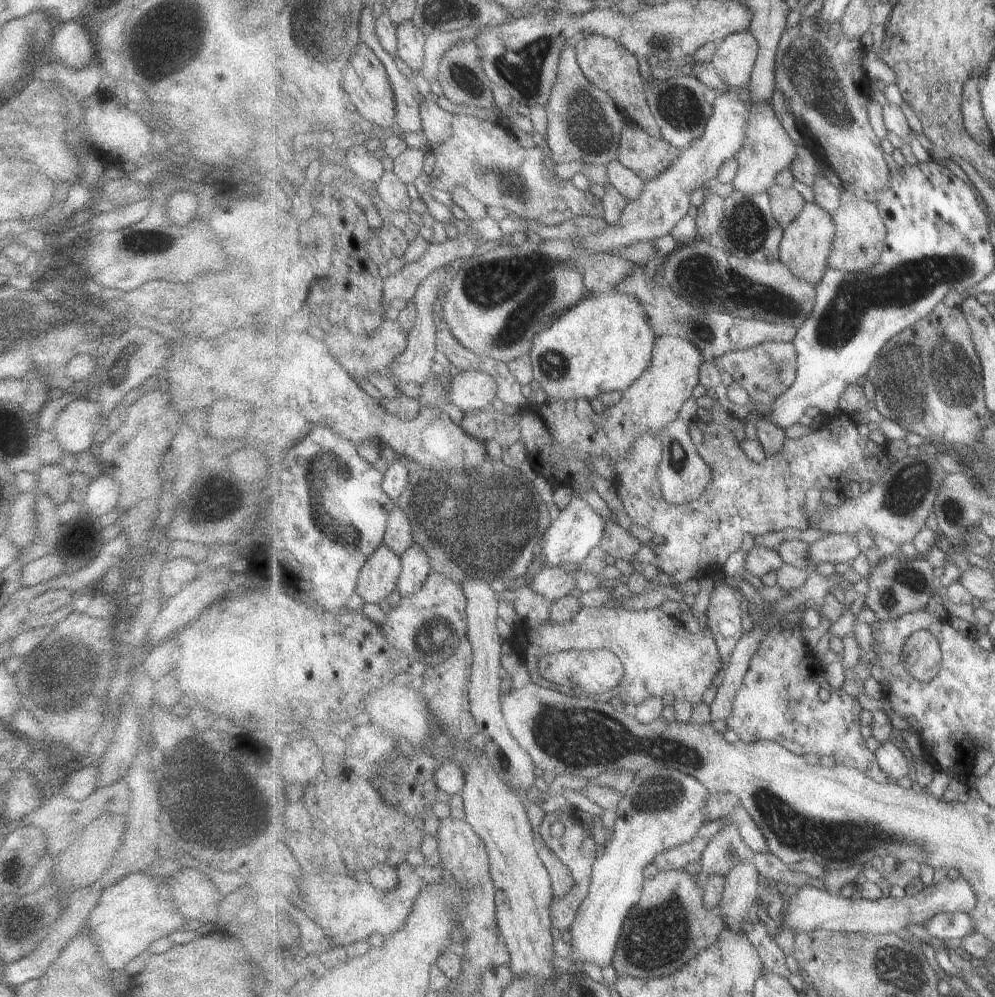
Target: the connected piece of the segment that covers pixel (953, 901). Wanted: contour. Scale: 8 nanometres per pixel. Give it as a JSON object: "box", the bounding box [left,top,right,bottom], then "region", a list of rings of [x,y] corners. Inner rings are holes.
{"box":[782,876,977,934],"region":[[[963,876],[955,880],[944,880],[925,886],[916,895],[905,895],[903,898],[881,896],[878,899],[856,899],[830,894],[817,883],[800,888],[788,898],[786,912],[782,916],[782,928],[789,928],[795,933],[811,933],[817,929],[837,932],[868,932],[875,934],[896,933],[906,930],[911,923],[923,925],[936,914],[970,913],[977,904],[976,891],[973,885]]]}

